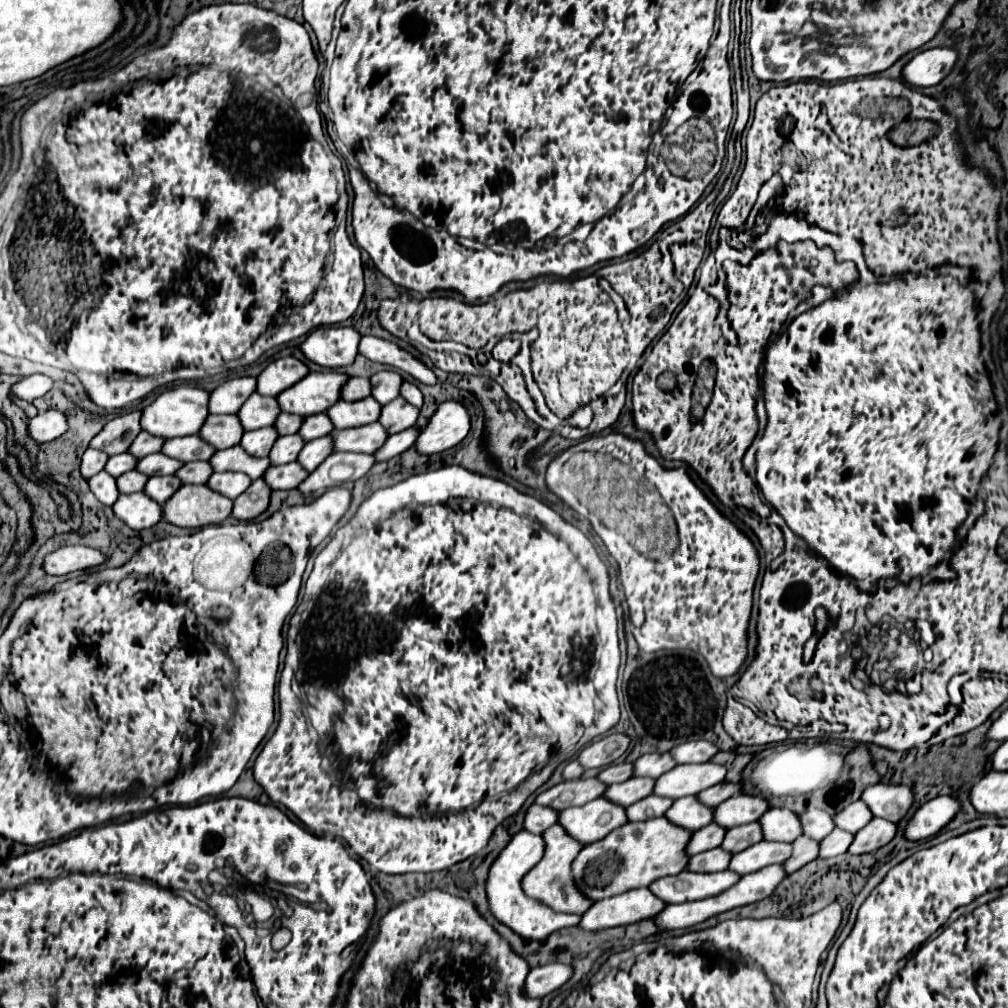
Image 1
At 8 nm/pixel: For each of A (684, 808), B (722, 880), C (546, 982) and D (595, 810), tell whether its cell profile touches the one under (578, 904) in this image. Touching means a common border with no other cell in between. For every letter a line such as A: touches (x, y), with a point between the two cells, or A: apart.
A: apart
B: apart
C: apart
D: touches (570, 834)

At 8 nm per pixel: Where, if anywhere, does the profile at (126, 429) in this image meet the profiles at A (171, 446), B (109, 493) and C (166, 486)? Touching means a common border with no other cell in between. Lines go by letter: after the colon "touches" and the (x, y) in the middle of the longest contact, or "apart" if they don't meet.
A: apart
B: apart
C: apart

